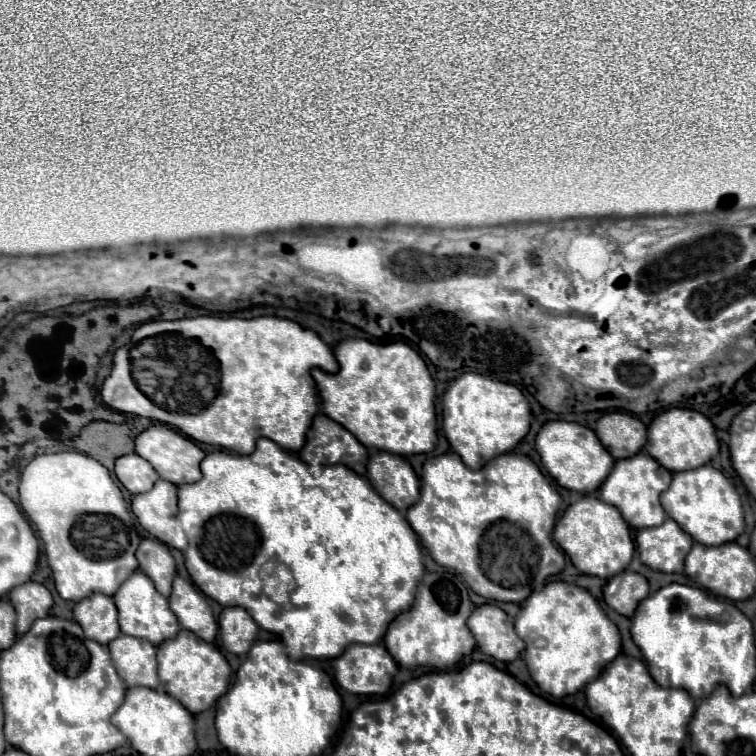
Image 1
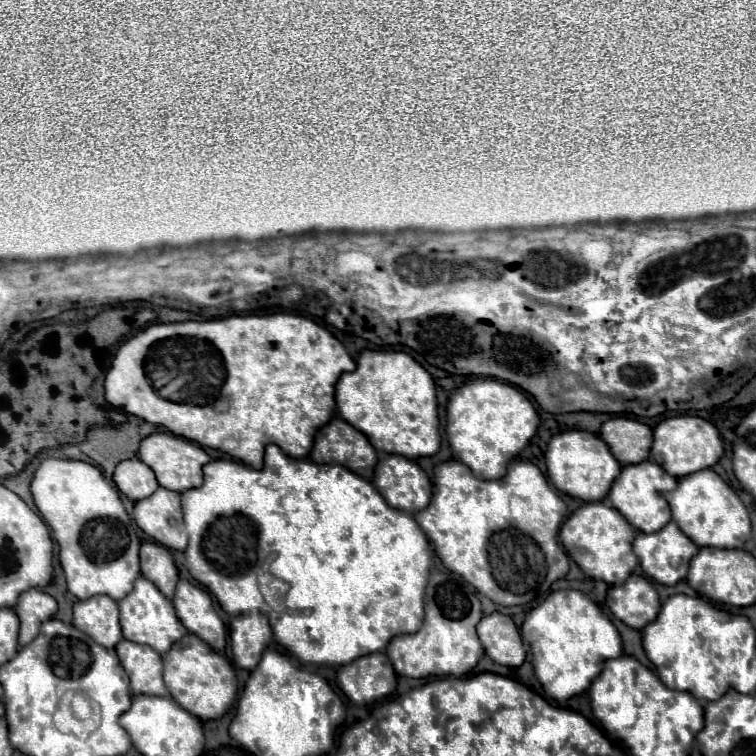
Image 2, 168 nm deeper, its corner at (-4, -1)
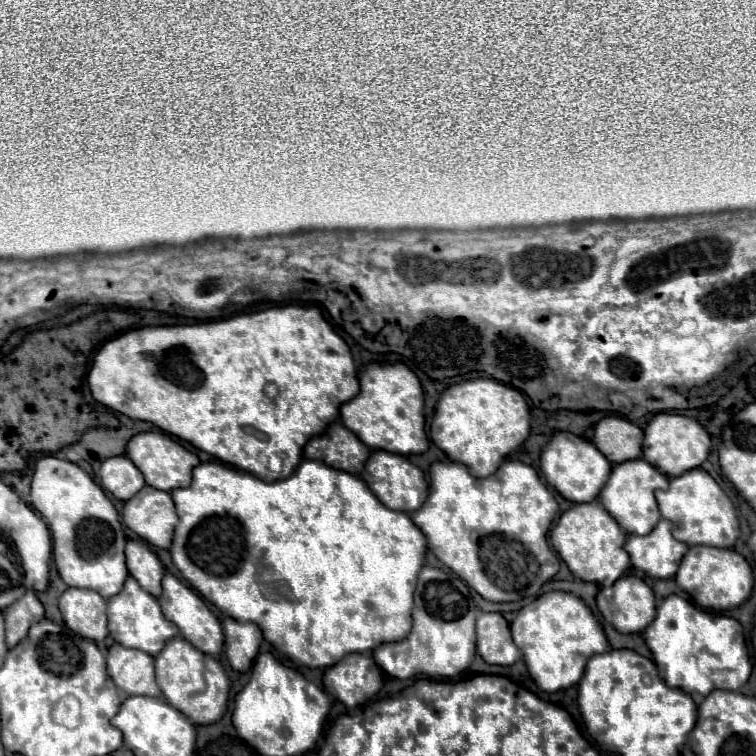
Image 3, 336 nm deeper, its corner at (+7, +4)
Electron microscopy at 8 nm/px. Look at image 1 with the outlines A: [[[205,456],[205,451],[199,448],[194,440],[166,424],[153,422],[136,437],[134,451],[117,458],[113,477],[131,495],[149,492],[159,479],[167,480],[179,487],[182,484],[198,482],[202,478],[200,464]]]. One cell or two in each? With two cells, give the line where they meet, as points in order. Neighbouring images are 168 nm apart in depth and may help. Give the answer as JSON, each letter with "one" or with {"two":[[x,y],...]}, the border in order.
{"A":{"two":[[134,451],[150,465],[160,478]]}}

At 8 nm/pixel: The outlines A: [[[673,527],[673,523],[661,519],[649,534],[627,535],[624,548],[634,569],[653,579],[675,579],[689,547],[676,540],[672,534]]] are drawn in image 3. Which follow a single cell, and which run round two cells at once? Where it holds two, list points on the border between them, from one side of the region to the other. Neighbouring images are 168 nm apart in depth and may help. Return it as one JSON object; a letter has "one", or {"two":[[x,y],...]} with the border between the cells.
{"A":"one"}

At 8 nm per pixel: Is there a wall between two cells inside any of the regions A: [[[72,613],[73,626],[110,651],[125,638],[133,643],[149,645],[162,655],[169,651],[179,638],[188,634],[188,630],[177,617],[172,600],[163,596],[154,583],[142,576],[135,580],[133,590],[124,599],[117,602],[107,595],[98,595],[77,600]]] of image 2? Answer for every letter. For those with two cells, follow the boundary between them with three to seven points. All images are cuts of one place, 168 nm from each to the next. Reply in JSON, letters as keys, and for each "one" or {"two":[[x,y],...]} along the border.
{"A":{"two":[[118,602],[118,623],[123,638]]}}

